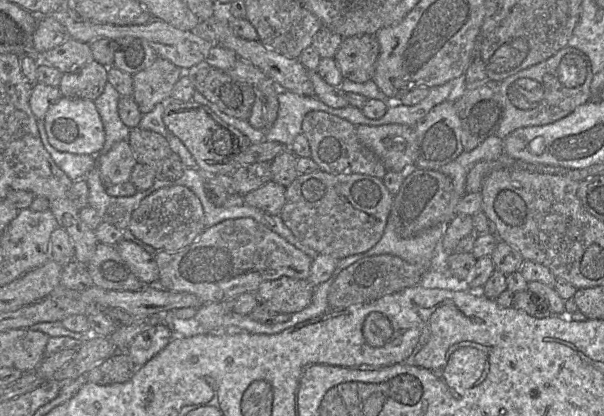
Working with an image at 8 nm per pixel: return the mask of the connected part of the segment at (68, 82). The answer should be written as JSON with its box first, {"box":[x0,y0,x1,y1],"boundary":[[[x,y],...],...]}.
{"box":[59,60,108,100],"boundary":[[[92,60],[75,72],[62,74],[59,90],[63,97],[96,100],[108,82],[108,67]]]}

